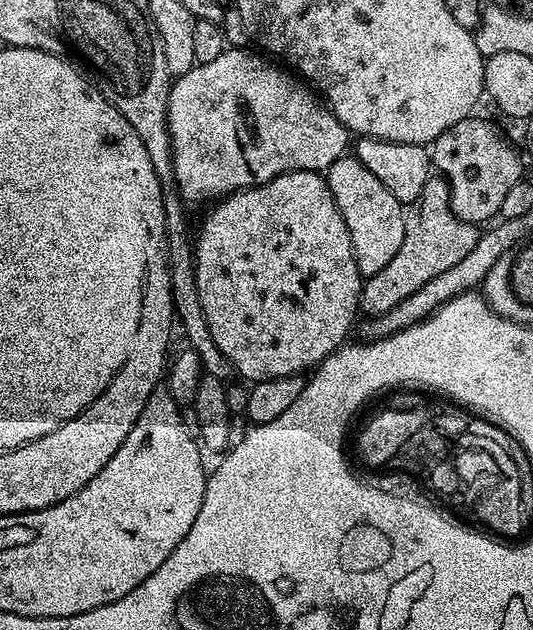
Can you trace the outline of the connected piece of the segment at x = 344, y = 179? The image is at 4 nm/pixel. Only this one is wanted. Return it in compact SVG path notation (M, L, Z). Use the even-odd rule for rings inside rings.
M344 154L327 168L325 175L333 202L337 202L337 210L341 210L341 218L345 218L345 226L351 235L360 276L366 278L377 274L377 270L385 270L393 254L401 250L401 242L405 239L407 218L404 205L393 198L389 190L385 190L377 174L365 170L365 166L354 155Z

